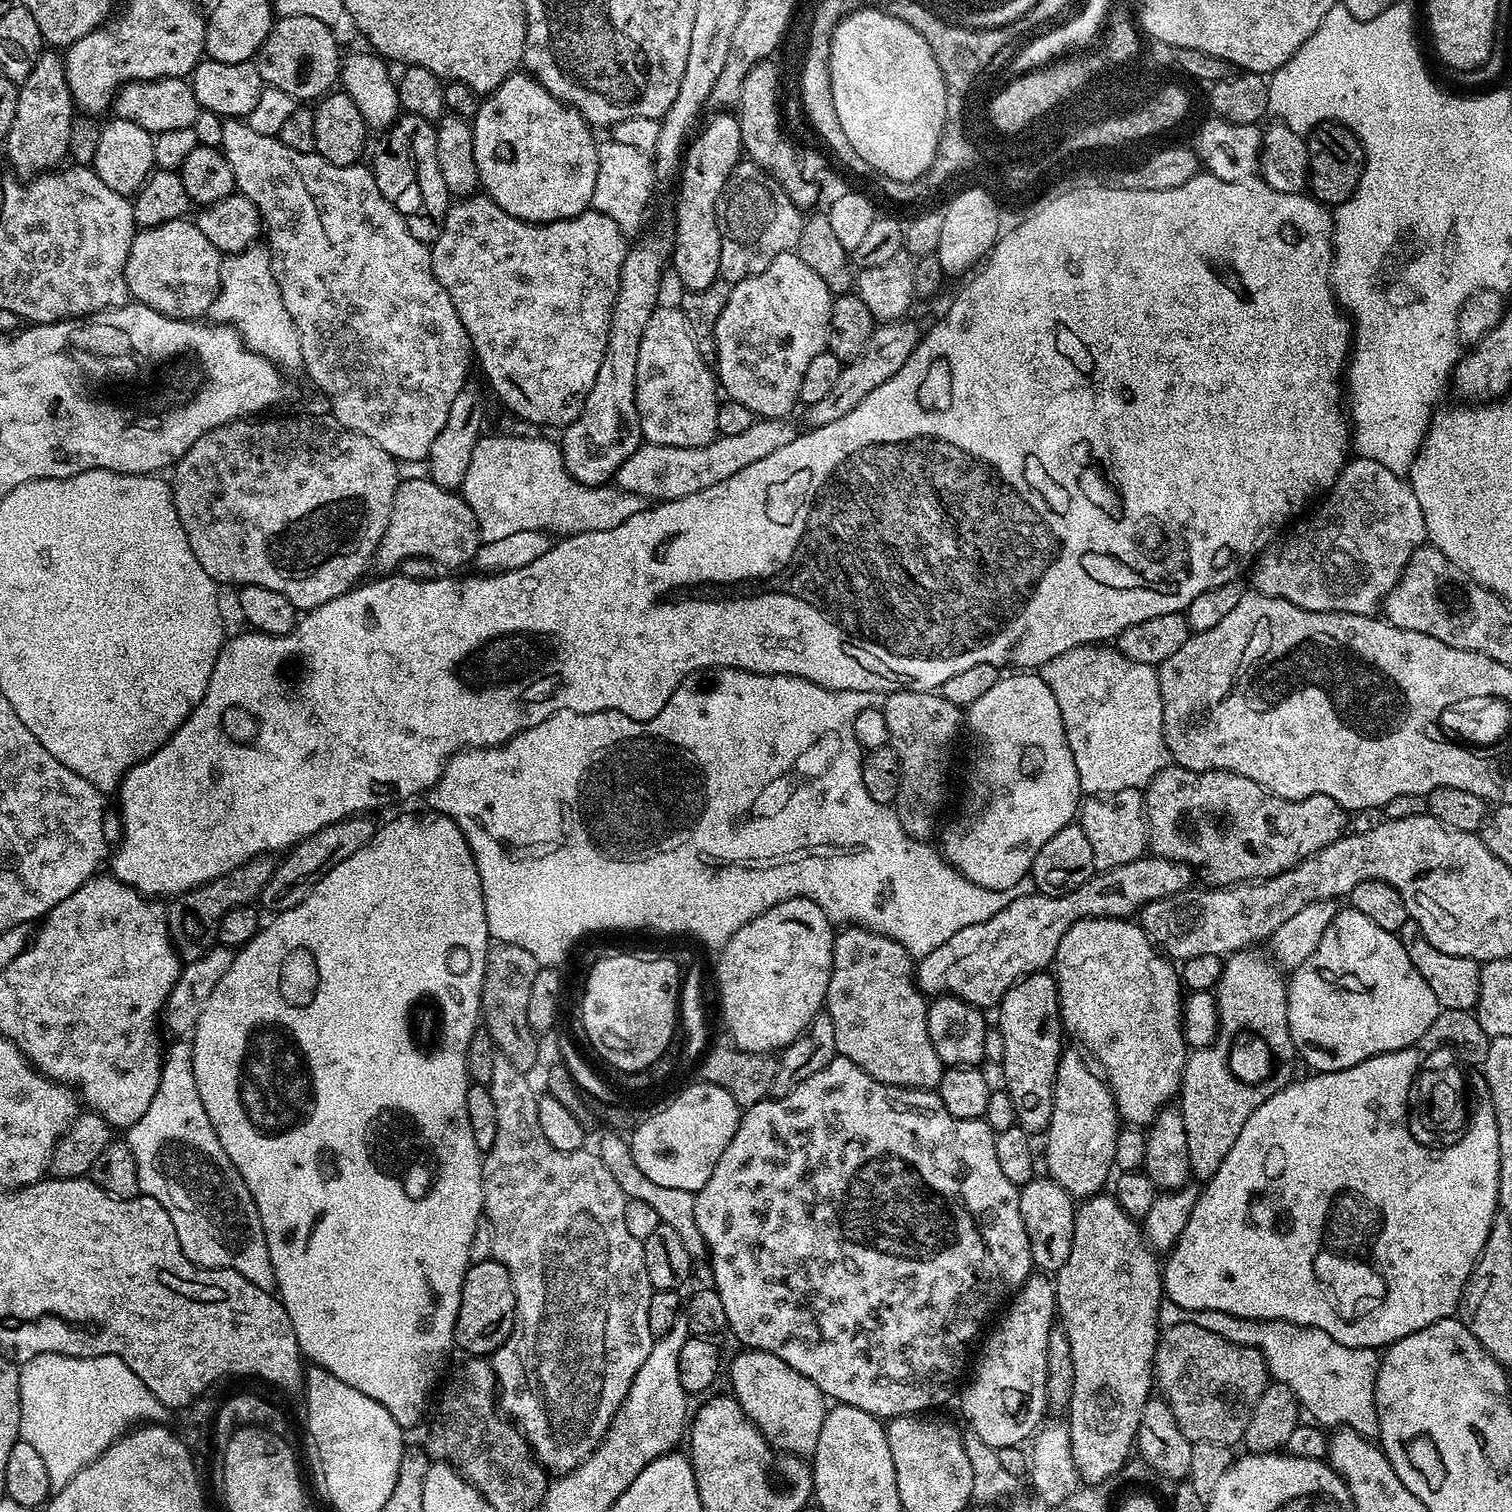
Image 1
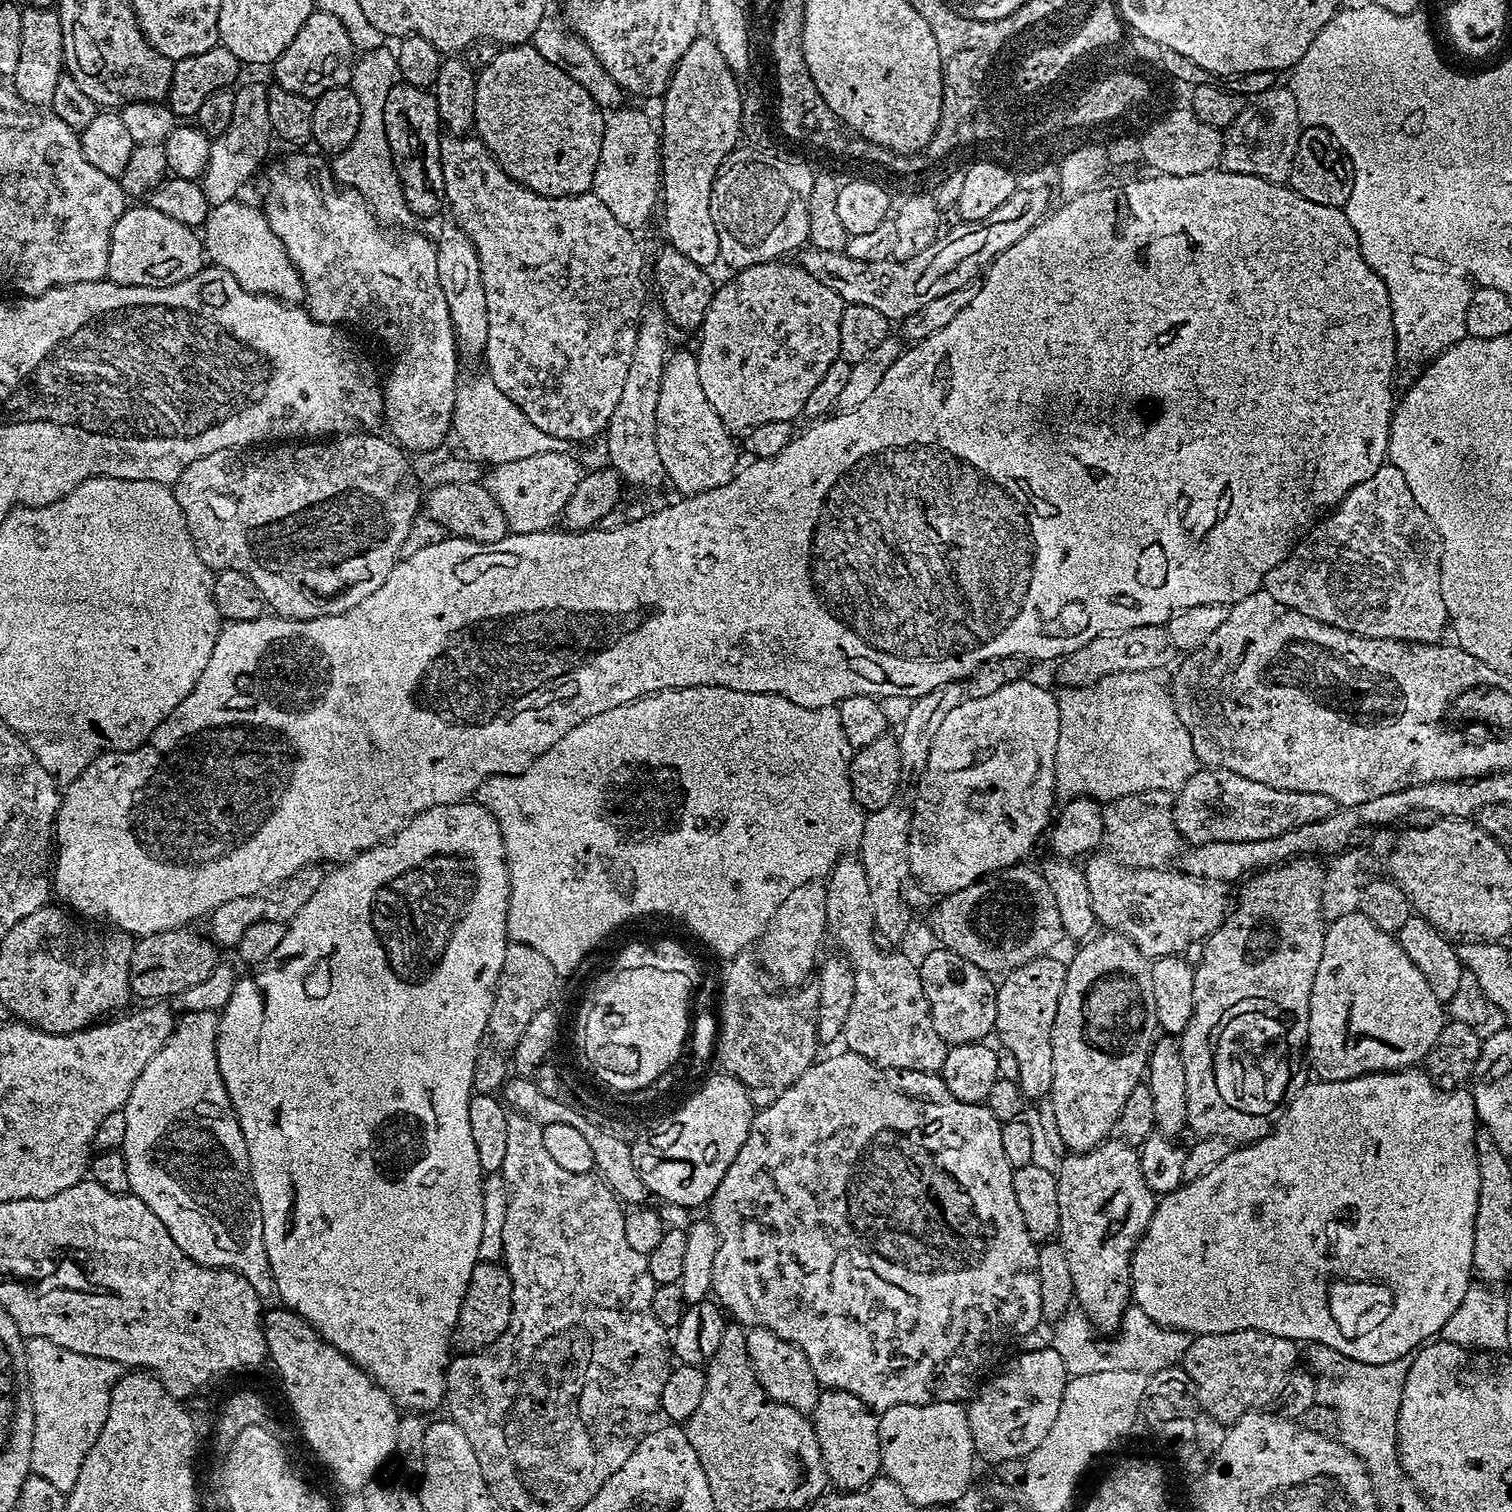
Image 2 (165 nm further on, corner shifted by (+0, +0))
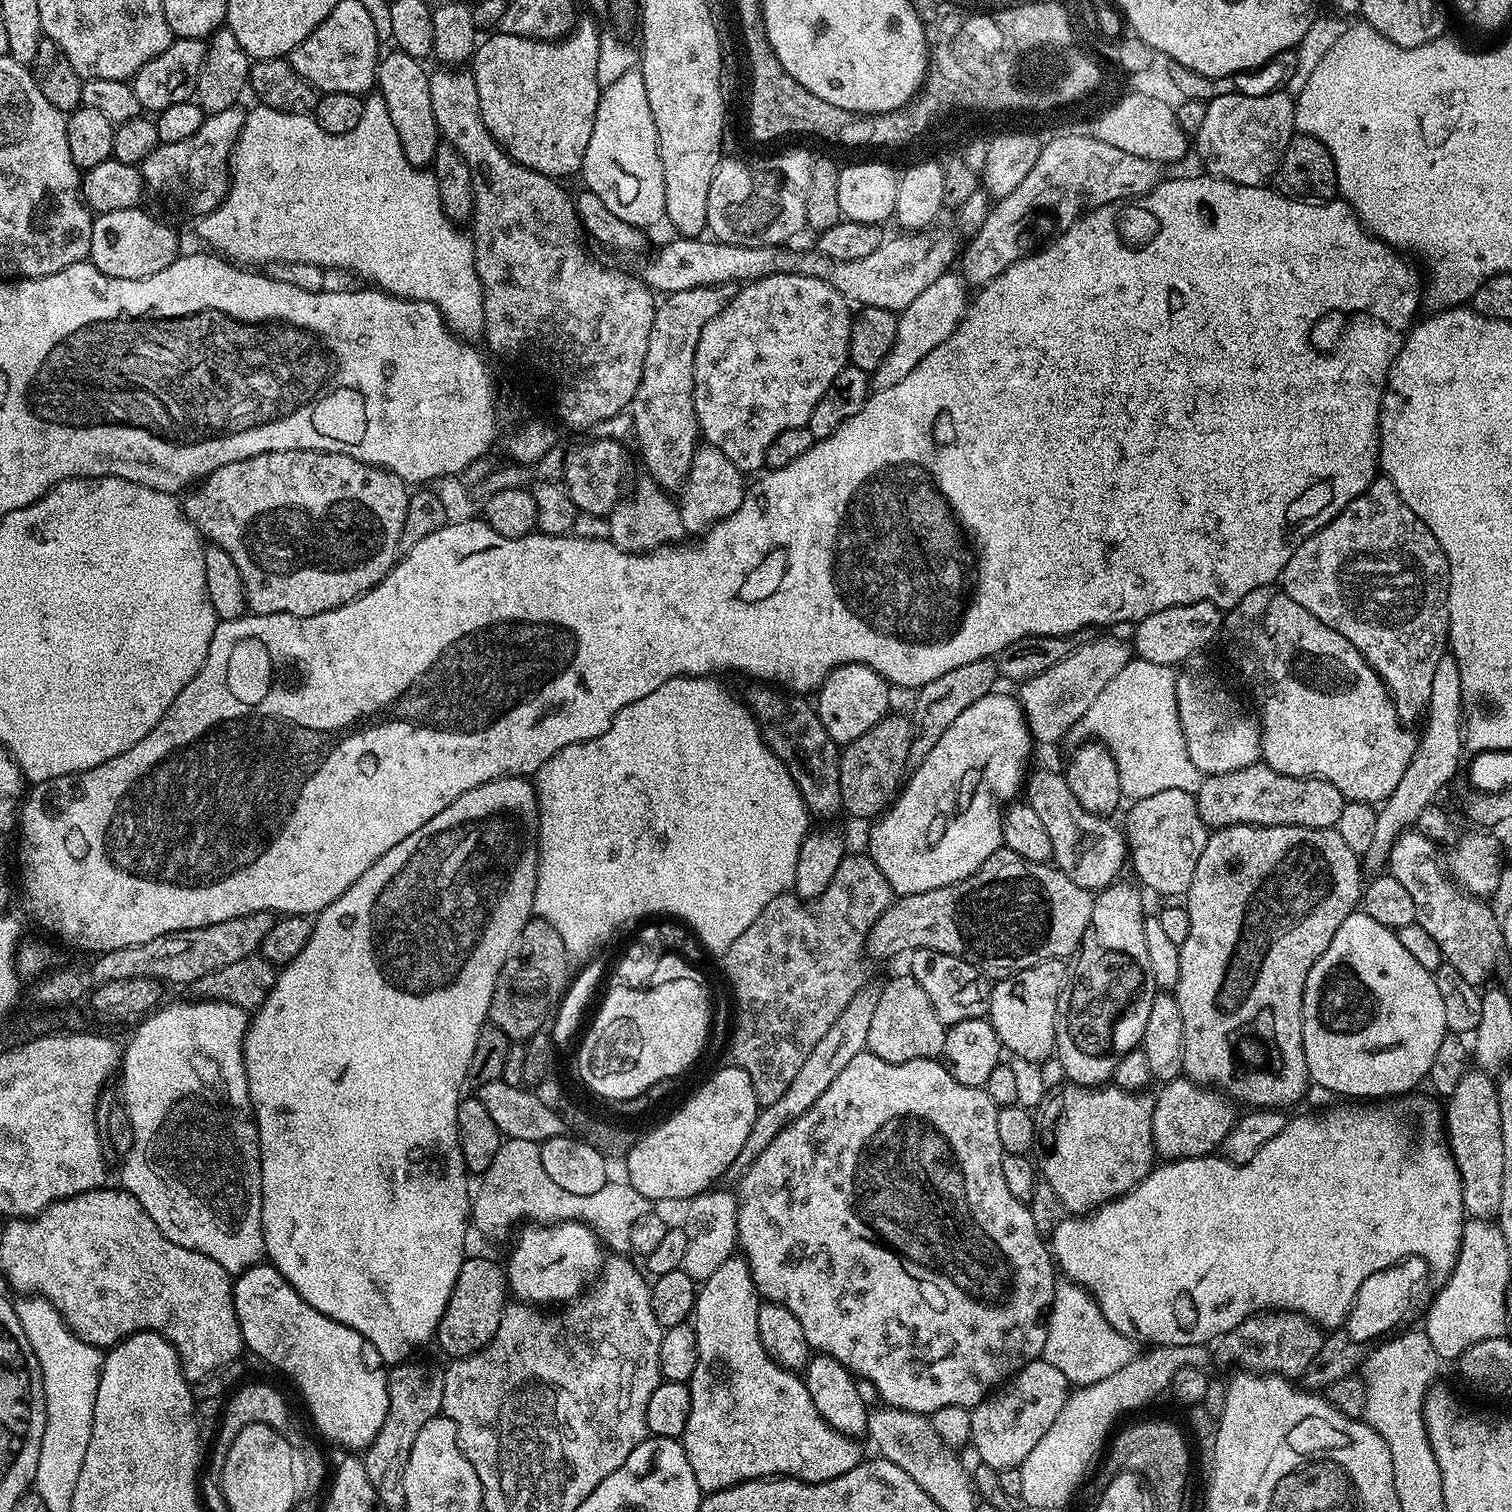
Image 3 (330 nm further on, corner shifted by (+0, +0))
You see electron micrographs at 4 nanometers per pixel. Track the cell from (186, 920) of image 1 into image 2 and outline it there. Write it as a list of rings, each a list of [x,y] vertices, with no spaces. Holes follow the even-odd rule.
[[[185,926],[172,930],[162,930],[158,934],[141,936],[133,943],[128,963],[128,981],[133,997],[141,996],[144,1002],[160,1002],[164,996],[178,998],[190,986],[198,986],[205,978],[210,978],[216,965],[221,963],[222,952],[203,931],[195,932],[195,927]]]

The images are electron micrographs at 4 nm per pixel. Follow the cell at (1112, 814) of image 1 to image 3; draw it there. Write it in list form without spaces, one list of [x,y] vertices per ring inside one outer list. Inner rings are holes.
[[[1161,790],[1159,794],[1150,794],[1150,798],[1135,801],[1131,807],[1126,827],[1126,845],[1130,851],[1130,868],[1136,871],[1135,879],[1145,889],[1148,887],[1160,896],[1183,897],[1194,882],[1194,869],[1198,866],[1198,858],[1202,858],[1202,850],[1210,835],[1208,825],[1202,822],[1198,814],[1195,795],[1186,790]]]

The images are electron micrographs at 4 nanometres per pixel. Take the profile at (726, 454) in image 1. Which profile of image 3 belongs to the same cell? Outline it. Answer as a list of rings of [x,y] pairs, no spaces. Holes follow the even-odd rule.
[[[949,270],[934,278],[934,282],[926,286],[926,290],[922,290],[922,294],[918,294],[918,298],[914,298],[914,302],[910,302],[910,306],[897,315],[894,346],[890,354],[886,354],[886,358],[882,358],[880,365],[870,373],[870,384],[875,391],[881,392],[902,382],[902,378],[906,378],[906,374],[910,374],[910,370],[914,370],[914,366],[918,366],[918,362],[922,362],[922,358],[934,350],[934,346],[942,346],[942,342],[954,334],[970,303],[969,285],[963,275],[956,273],[955,276],[954,273]]]

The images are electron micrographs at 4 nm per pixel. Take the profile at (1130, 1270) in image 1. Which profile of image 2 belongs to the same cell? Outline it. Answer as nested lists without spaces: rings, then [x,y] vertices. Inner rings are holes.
[[[1112,1158],[1112,1164],[1108,1164],[1106,1176],[1094,1176],[1094,1180],[1088,1178],[1090,1174],[1084,1174],[1084,1178],[1056,1178],[1058,1186],[1058,1243],[1062,1246],[1062,1250],[1066,1250],[1066,1258],[1070,1265],[1070,1275],[1074,1278],[1074,1300],[1078,1305],[1079,1311],[1087,1316],[1088,1321],[1092,1323],[1092,1327],[1101,1334],[1112,1334],[1119,1329],[1120,1324],[1124,1321],[1124,1314],[1128,1311],[1133,1303],[1132,1298],[1132,1255],[1136,1253],[1136,1244],[1144,1237],[1146,1226],[1150,1226],[1150,1218],[1154,1218],[1154,1210],[1158,1203],[1156,1193],[1150,1190],[1150,1186],[1146,1186],[1146,1182],[1142,1182],[1142,1170],[1140,1169],[1140,1160],[1130,1158]]]

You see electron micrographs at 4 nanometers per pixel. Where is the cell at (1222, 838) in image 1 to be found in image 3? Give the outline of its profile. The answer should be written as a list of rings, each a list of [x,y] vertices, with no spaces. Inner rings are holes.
[[[1263,762],[1226,774],[1204,776],[1194,795],[1202,822],[1212,830],[1235,824],[1335,828],[1346,803],[1338,786],[1330,786],[1330,782],[1278,774],[1278,770]]]

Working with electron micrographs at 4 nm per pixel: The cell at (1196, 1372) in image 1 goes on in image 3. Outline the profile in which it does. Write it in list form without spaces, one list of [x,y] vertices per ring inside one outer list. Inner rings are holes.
[[[1269,1310],[1257,1312],[1242,1322],[1232,1332],[1222,1337],[1224,1352],[1232,1360],[1245,1360],[1251,1371],[1261,1374],[1275,1374],[1285,1378],[1303,1377],[1306,1366],[1318,1358],[1324,1345],[1325,1333],[1319,1324],[1301,1314]]]

